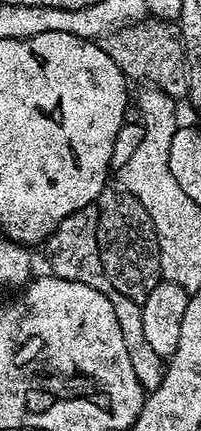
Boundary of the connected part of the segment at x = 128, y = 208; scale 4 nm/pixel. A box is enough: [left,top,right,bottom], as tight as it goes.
[93,186,163,302]

